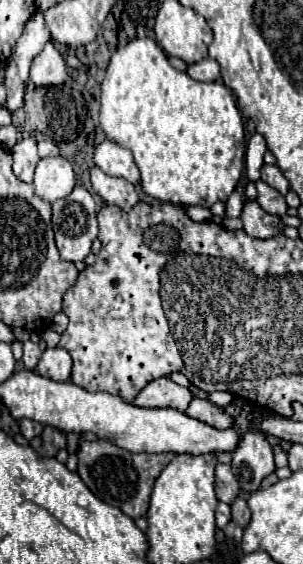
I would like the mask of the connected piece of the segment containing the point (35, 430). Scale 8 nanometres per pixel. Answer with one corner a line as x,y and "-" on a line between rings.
21,419
19,427
21,427
21,433
25,439
33,439
33,437
41,435
41,431
43,431
43,425
37,421
31,421
31,419

